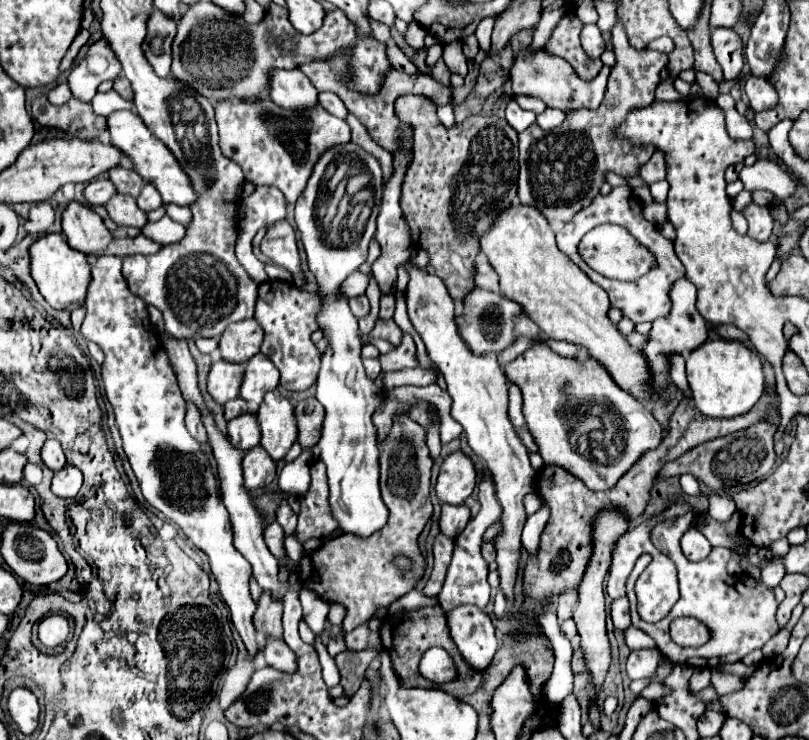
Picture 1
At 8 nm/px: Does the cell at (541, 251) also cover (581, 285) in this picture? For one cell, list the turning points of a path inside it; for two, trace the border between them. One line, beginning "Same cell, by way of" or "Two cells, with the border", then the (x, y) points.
Same cell, by way of (560, 270)

